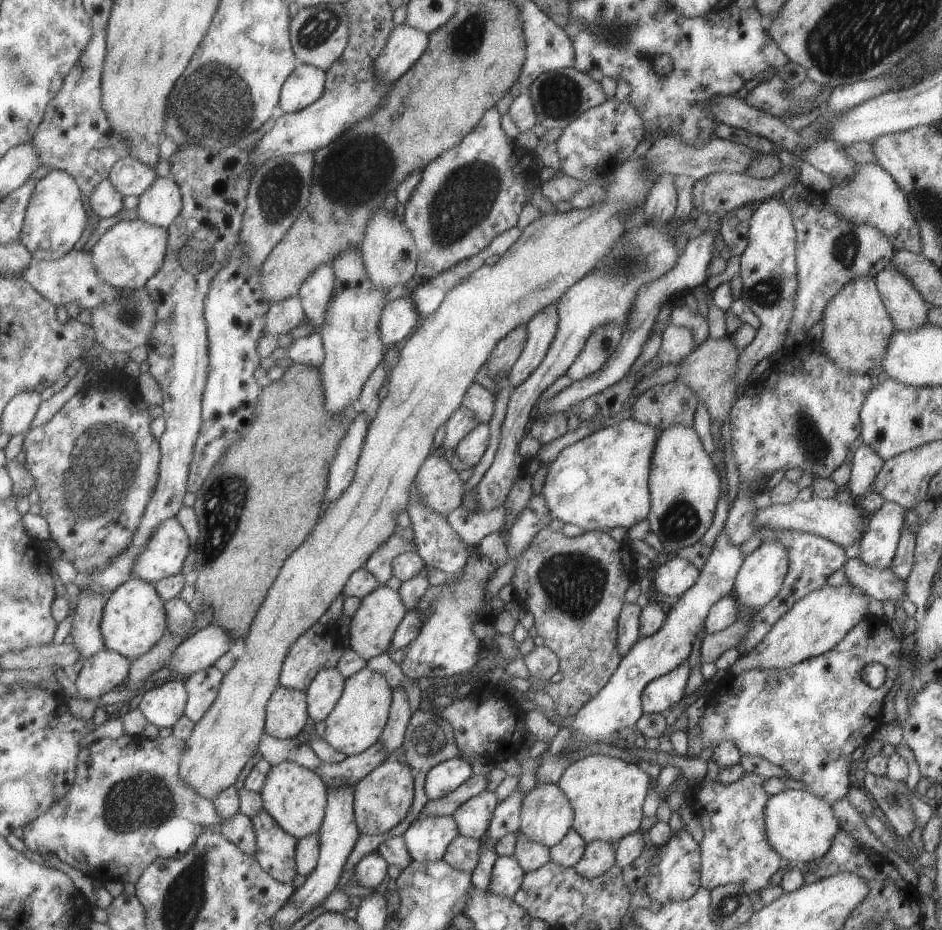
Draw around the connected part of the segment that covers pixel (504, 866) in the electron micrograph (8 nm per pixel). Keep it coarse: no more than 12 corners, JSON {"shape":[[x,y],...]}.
{"shape":[[513,856],[496,857],[488,891],[511,899],[523,869]]}

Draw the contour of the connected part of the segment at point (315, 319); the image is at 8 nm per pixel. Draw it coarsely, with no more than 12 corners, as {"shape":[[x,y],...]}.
{"shape":[[320,264],[300,286],[307,320],[319,329],[334,274]]}

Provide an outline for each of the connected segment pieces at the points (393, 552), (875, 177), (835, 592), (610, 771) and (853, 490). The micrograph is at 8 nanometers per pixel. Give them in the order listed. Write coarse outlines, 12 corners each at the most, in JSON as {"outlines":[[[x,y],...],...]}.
{"outlines":[[[399,531],[366,560],[364,568],[380,585],[392,576],[392,560],[415,553],[414,540]],[[877,163],[824,197],[833,214],[922,252],[906,194]],[[849,582],[811,591],[726,674],[784,669],[827,652],[867,599]],[[590,755],[556,782],[587,843],[639,830],[650,778]],[[865,443],[853,452],[845,485],[852,499],[870,491],[884,462]]]}

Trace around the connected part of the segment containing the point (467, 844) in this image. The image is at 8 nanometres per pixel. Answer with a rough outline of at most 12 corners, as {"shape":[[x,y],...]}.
{"shape":[[463,835],[449,841],[443,859],[471,873],[480,842]]}

